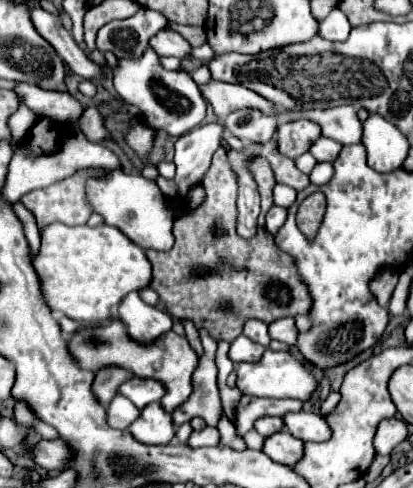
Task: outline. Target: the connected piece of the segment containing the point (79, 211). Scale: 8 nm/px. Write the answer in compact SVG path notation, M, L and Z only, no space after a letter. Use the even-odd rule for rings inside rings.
M85 168L85 170L77 170L73 176L69 178L63 178L43 190L33 190L29 194L25 194L21 198L23 206L35 216L37 220L37 226L39 230L43 230L45 226L53 224L53 222L63 222L63 224L69 224L69 226L75 226L75 224L87 224L89 216L93 214L91 210L91 204L87 202L87 192L85 192L85 182L89 178L105 178L107 176L107 170L105 168Z

